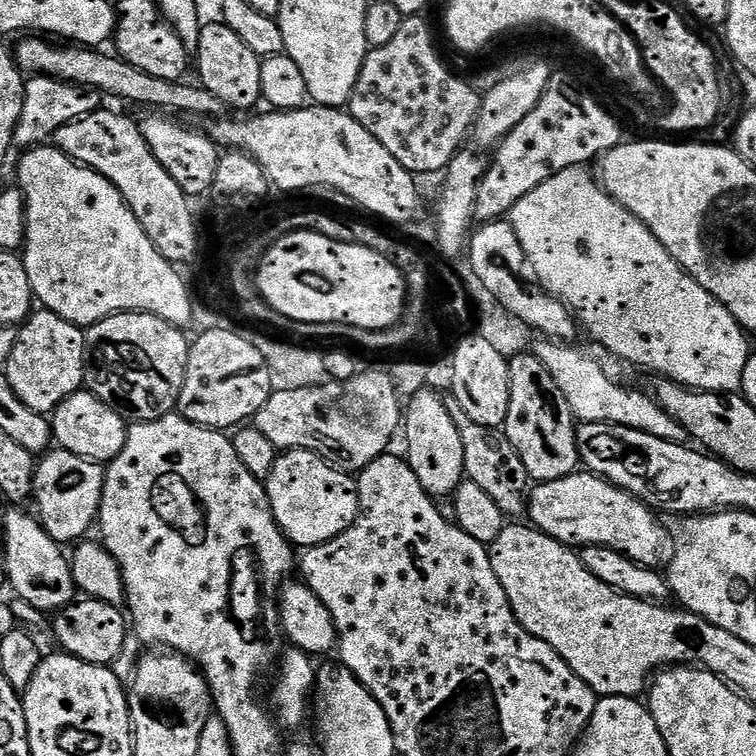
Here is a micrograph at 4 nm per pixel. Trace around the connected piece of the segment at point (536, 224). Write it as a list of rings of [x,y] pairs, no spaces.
[[[584,166],[562,170],[557,176],[552,176],[546,182],[542,182],[542,186],[530,190],[530,194],[526,194],[526,198],[522,198],[512,208],[510,223],[512,229],[518,234],[518,242],[524,247],[531,275],[535,277],[544,291],[549,292],[551,296],[556,296],[559,300],[563,300],[578,317],[579,323],[583,325],[586,332],[589,332],[602,347],[609,348],[614,355],[621,356],[622,359],[629,360],[630,363],[637,364],[640,368],[648,368],[644,370],[649,373],[669,376],[672,380],[685,384],[687,388],[694,388],[701,392],[739,393],[742,370],[750,355],[749,337],[744,329],[732,317],[730,310],[726,310],[726,306],[722,306],[722,302],[715,300],[709,292],[702,290],[702,286],[698,286],[698,282],[694,278],[690,278],[690,274],[685,272],[681,264],[669,254],[666,246],[662,246],[662,242],[658,242],[658,238],[654,238],[651,230],[637,216],[630,214],[630,210],[623,208],[598,183],[597,177],[595,180],[588,171],[589,169]]]

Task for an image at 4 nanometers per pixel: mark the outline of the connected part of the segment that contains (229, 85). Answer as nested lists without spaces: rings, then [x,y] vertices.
[[[216,22],[216,24],[205,23],[201,27],[198,50],[194,53],[194,68],[195,71],[196,68],[200,71],[199,83],[206,90],[210,90],[214,98],[221,100],[225,109],[252,108],[256,103],[258,105],[261,103],[260,61],[261,57],[256,56],[254,50],[250,50],[250,46],[246,46],[246,42],[242,42],[242,38],[238,38],[238,34],[230,30],[230,26]]]

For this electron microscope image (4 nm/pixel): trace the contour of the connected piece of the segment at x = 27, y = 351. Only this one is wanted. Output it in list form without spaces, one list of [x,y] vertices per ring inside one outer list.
[[[47,310],[33,311],[18,331],[18,343],[14,354],[2,371],[8,375],[10,390],[22,402],[30,406],[34,414],[51,417],[66,398],[85,387],[84,372],[88,369],[88,342],[83,327],[74,322],[66,322],[58,314]]]

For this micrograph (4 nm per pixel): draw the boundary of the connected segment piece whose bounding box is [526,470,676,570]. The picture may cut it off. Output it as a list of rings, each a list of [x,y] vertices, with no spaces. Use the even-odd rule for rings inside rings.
[[[577,470],[557,480],[545,480],[537,483],[528,496],[526,516],[531,527],[545,532],[550,538],[554,538],[558,542],[569,546],[597,544],[598,546],[613,548],[622,552],[626,558],[630,558],[647,568],[663,569],[672,561],[672,556],[676,552],[673,533],[667,532],[660,525],[659,518],[661,519],[661,517],[649,505],[636,496],[624,492],[618,486],[614,486],[609,480],[603,480],[601,476],[595,476],[587,470]]]

